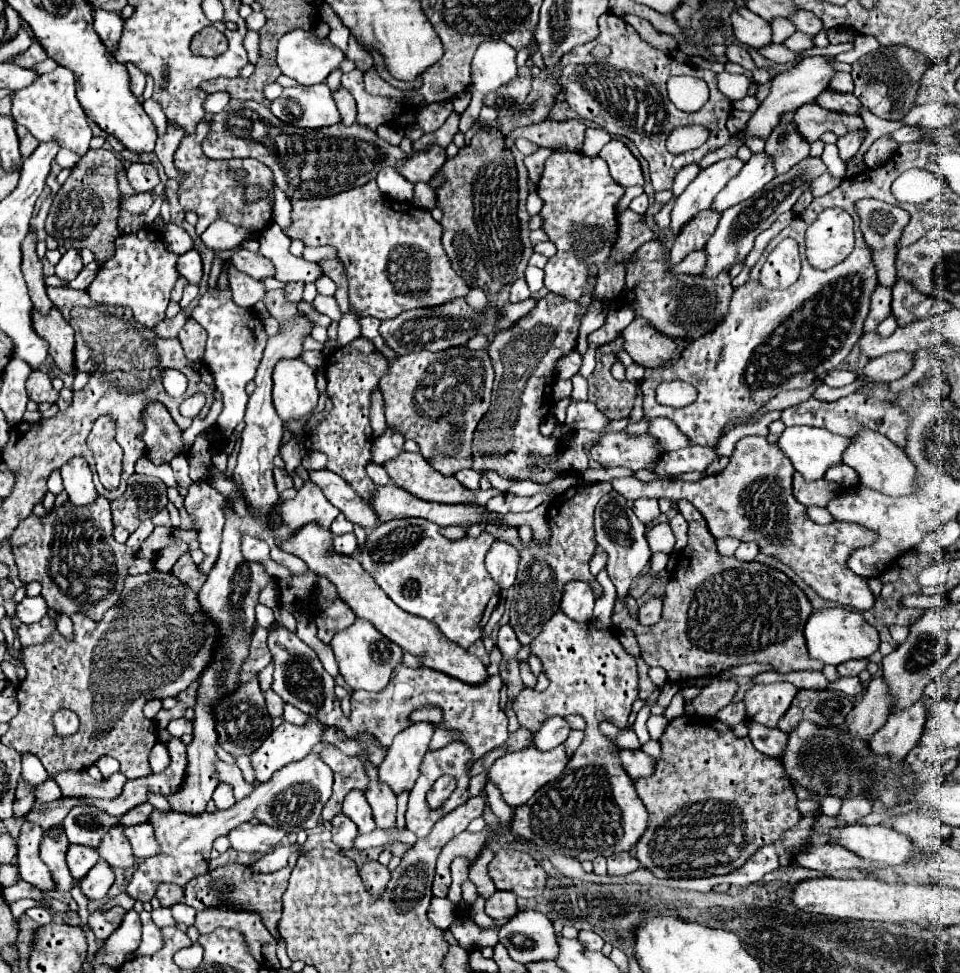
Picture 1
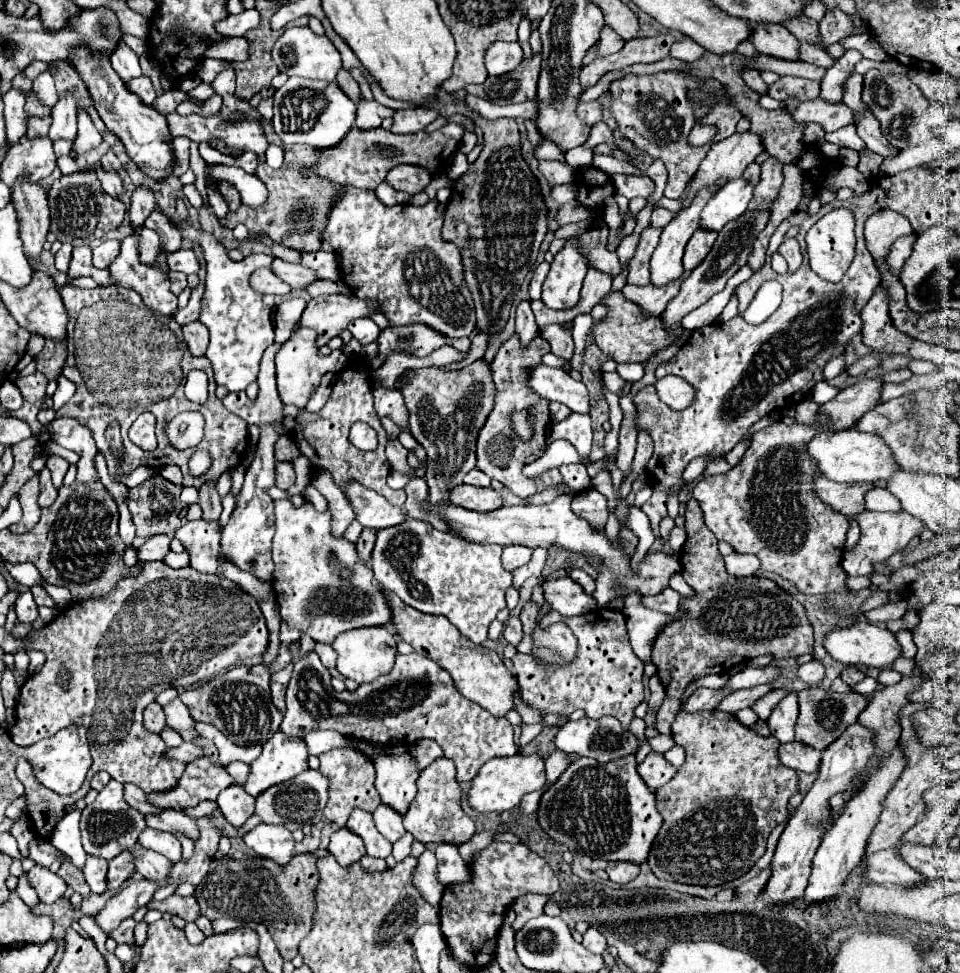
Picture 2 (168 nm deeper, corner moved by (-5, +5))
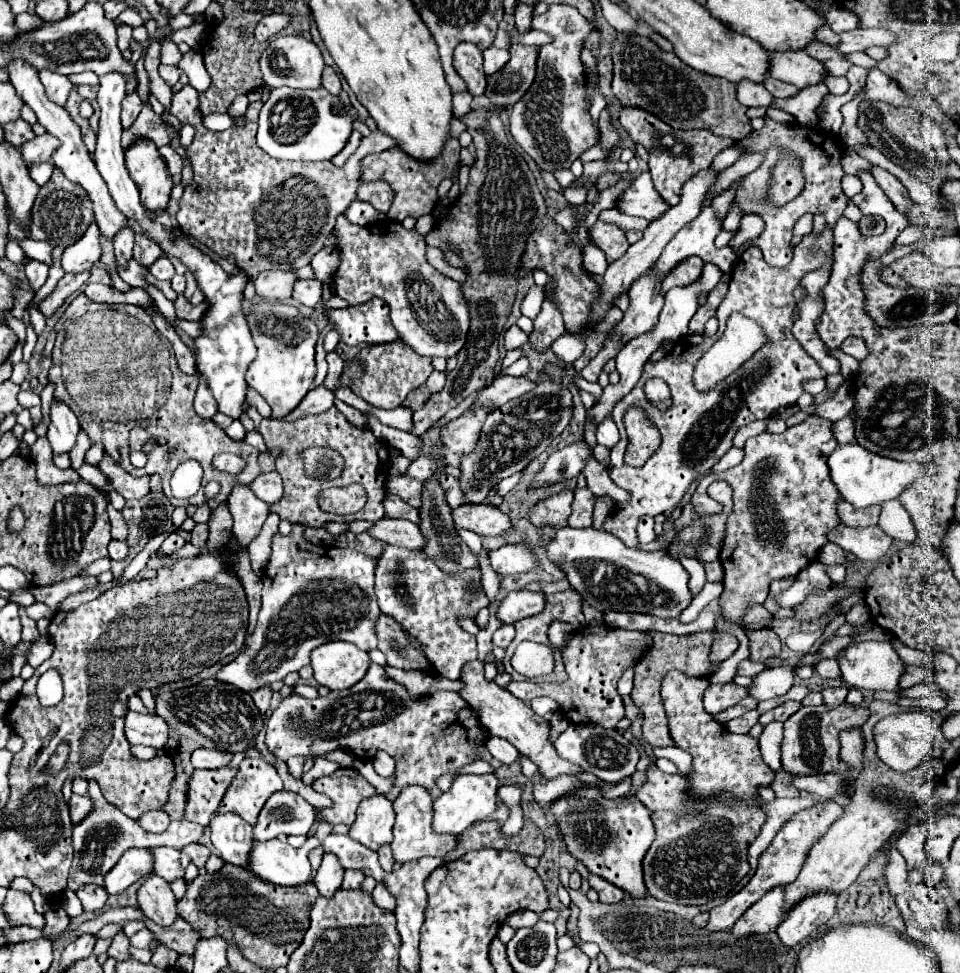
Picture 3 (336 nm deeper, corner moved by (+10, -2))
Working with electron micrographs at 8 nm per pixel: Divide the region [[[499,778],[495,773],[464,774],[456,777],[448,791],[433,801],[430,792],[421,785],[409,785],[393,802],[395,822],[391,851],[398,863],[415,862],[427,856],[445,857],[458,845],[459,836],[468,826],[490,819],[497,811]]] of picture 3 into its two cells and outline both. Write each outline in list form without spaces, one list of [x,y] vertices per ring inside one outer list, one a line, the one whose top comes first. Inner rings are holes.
[[[493,772],[484,775],[464,774],[456,777],[450,785],[450,789],[432,802],[432,831],[455,838],[463,835],[468,826],[490,819],[497,811],[498,783],[499,778]]]
[[[409,785],[393,802],[395,822],[393,824],[393,841],[391,851],[393,859],[398,863],[415,862],[427,856],[445,857],[458,845],[459,837],[440,835],[432,831],[433,798],[430,792],[421,785]]]

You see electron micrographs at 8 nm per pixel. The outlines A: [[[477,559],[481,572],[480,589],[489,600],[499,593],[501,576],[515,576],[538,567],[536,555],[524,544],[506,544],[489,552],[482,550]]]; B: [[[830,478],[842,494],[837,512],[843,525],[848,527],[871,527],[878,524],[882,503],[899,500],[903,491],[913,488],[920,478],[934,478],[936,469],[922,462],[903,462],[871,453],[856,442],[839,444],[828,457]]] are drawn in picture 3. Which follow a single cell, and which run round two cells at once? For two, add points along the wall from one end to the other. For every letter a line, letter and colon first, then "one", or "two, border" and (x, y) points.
A: two, border (489, 552), (489, 562), (500, 576)
B: two, border (843, 500), (847, 500), (857, 508), (865, 508), (872, 505), (880, 506)

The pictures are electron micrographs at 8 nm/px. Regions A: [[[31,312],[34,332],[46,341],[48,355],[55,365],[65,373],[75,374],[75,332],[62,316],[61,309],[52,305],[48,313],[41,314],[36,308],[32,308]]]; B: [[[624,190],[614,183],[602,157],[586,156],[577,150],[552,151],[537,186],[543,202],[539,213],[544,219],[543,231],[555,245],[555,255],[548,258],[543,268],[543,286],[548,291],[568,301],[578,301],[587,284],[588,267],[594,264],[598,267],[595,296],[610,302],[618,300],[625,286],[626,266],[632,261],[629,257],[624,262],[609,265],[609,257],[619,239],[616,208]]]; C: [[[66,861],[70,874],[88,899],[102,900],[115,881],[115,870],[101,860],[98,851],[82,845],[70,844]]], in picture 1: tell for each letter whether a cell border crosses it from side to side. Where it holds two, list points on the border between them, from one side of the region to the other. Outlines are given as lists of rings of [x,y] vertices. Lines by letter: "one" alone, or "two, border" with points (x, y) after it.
A: one
B: one
C: two, border (100, 860), (89, 871), (77, 882)

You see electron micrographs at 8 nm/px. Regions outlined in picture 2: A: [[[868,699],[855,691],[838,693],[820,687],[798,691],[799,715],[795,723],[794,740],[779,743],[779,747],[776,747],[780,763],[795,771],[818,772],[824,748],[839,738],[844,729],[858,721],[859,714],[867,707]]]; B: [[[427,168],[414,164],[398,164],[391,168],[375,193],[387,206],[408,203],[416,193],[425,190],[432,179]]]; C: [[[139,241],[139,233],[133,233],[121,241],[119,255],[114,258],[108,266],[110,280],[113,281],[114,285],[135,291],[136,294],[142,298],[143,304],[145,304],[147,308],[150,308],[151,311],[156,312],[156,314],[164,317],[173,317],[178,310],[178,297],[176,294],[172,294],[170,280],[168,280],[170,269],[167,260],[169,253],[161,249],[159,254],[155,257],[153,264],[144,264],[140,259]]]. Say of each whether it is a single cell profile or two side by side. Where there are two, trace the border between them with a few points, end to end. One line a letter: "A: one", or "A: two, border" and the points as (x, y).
A: two, border (794, 740), (802, 741), (821, 751)
B: two, border (385, 179), (396, 189), (414, 194)
C: one

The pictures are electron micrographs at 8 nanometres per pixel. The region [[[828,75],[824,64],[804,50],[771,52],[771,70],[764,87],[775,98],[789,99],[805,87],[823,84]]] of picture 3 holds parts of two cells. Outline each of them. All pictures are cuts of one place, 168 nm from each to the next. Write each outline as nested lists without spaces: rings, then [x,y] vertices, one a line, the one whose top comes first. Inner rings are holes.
[[[802,51],[771,52],[769,76],[795,85],[799,89],[823,84],[827,68],[820,61]]]
[[[768,76],[764,81],[764,87],[768,89],[773,97],[778,99],[789,99],[790,97],[795,97],[801,90],[795,85],[784,83],[784,81],[780,81],[771,76]]]

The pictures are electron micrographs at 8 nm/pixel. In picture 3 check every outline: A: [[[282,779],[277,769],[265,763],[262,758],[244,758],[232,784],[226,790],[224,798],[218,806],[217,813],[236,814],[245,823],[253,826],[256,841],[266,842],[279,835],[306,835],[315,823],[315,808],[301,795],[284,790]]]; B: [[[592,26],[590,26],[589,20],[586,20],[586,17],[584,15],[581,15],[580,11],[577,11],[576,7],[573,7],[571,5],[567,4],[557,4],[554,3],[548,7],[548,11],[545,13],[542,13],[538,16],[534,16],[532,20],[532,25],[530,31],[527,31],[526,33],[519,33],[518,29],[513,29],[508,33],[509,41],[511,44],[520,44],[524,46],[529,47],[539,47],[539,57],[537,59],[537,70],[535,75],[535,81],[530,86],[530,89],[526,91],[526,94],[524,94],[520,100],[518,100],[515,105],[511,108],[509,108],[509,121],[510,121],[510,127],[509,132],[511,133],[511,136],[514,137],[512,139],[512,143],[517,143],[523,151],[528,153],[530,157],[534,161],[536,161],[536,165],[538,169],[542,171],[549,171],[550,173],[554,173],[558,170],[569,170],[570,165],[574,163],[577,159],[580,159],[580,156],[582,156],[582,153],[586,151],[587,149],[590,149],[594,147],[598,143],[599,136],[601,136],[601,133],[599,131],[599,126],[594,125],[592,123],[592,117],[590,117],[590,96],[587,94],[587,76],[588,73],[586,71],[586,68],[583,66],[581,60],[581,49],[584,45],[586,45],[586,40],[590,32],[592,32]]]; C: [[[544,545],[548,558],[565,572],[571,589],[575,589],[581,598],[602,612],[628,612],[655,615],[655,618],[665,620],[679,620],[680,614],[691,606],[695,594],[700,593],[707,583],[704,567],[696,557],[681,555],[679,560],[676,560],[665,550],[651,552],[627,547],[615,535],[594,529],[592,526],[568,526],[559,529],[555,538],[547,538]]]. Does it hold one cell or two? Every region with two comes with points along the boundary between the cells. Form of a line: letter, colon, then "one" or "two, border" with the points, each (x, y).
A: two, border (283, 790), (278, 790), (263, 804), (254, 826)
B: two, border (531, 29), (544, 30), (552, 38), (550, 42), (539, 47)
C: two, border (679, 559), (679, 563), (689, 575), (688, 586), (694, 594)

